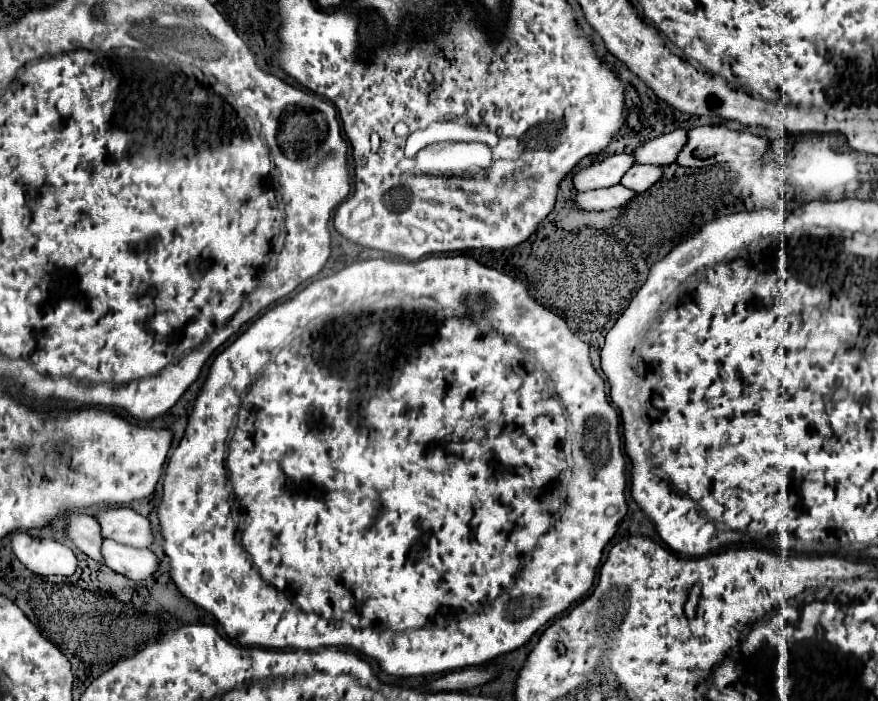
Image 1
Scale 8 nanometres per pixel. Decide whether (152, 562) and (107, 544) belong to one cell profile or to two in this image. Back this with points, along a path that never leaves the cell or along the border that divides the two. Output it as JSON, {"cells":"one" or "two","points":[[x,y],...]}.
{"cells":"one","points":[[130,559]]}

